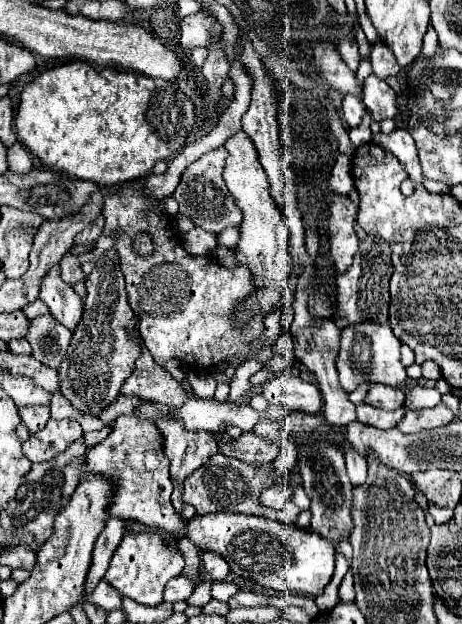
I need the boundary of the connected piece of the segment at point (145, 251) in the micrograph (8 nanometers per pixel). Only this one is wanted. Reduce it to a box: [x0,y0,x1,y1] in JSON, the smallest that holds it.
[133,233,153,255]

